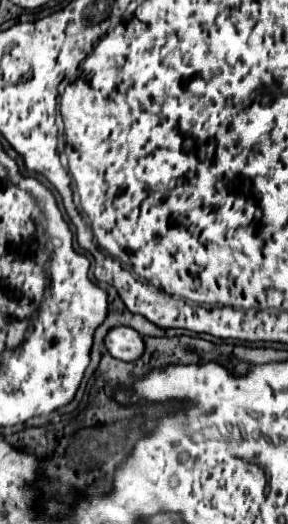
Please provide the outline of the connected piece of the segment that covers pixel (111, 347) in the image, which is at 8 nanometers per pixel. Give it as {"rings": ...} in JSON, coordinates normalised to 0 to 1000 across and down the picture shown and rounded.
{"rings":[[[385,626],[365,641],[365,664],[406,687],[476,687],[497,672],[497,645],[462,626]]]}

